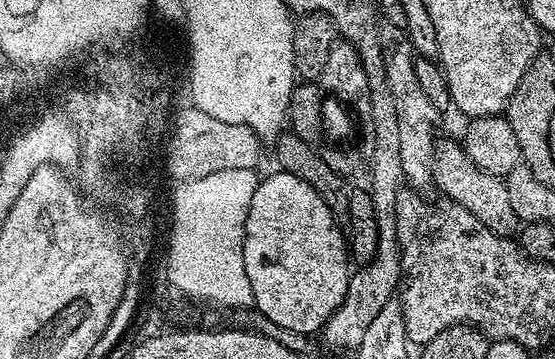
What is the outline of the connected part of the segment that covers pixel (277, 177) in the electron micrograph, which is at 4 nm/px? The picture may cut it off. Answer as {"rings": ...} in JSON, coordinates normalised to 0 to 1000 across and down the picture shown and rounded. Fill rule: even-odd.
{"rings":[[[495,476],[488,493],[474,490],[467,501],[465,518],[459,521],[458,543],[454,549],[450,588],[443,610],[443,657],[438,666],[438,716],[440,738],[445,744],[445,766],[450,780],[452,811],[458,816],[458,850],[463,869],[490,894],[526,922],[541,922],[542,928],[555,928],[560,933],[571,930],[586,905],[587,891],[598,880],[605,866],[605,855],[613,855],[613,844],[620,833],[620,822],[627,811],[627,788],[631,786],[631,766],[634,758],[632,730],[627,724],[627,696],[623,688],[623,666],[618,641],[602,618],[602,593],[595,582],[586,549],[573,538],[551,504],[542,504],[533,487],[524,482],[510,482]]]}

